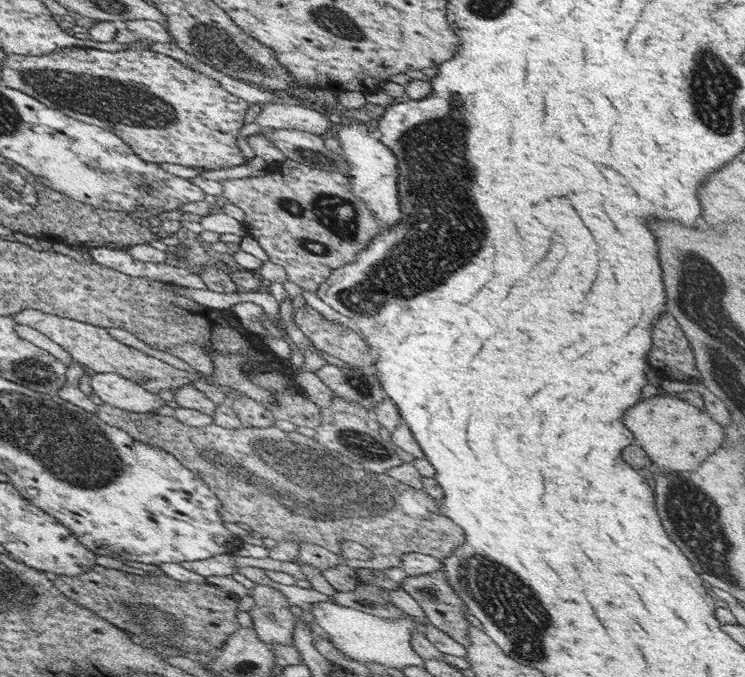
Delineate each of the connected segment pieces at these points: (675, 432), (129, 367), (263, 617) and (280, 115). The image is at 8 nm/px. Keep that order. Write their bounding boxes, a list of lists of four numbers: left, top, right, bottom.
[[624,390,725,474],[11,309,186,394],[250,585,295,650],[255,104,334,136]]

